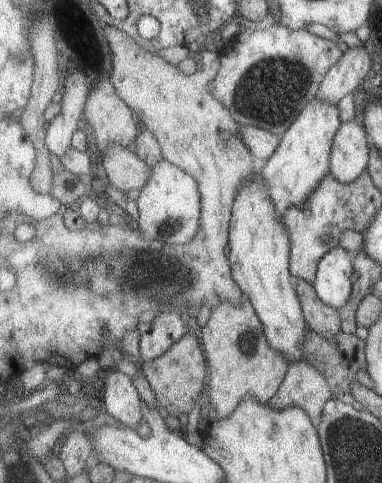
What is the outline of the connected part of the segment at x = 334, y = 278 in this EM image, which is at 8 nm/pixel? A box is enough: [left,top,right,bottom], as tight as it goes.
[316,245,356,308]

